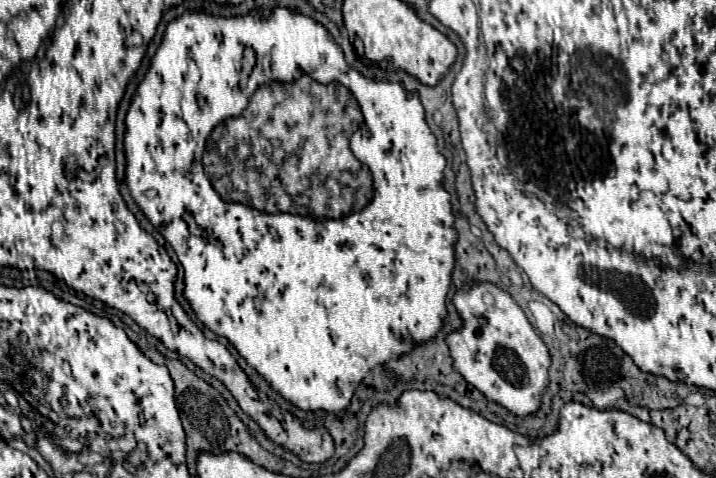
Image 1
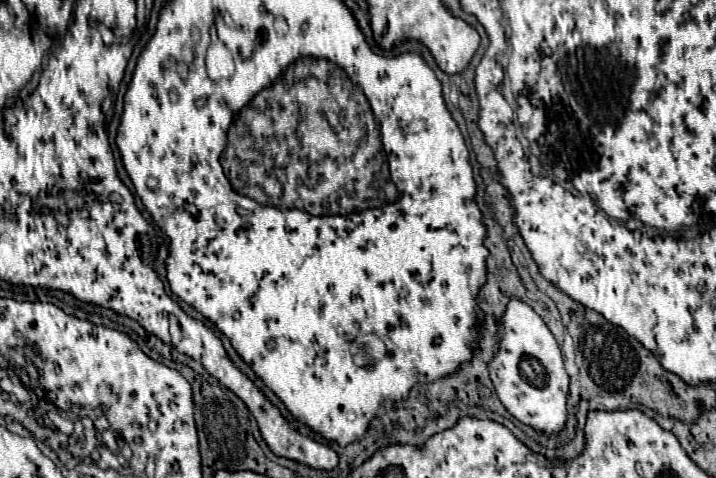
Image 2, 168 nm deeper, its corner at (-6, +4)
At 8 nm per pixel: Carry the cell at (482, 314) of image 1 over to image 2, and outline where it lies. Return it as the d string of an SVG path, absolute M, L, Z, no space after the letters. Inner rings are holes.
M511 298L503 314L503 334L497 356L489 364L489 374L503 406L523 424L545 434L557 434L567 422L569 376L563 366L559 344L541 316L525 302Z

